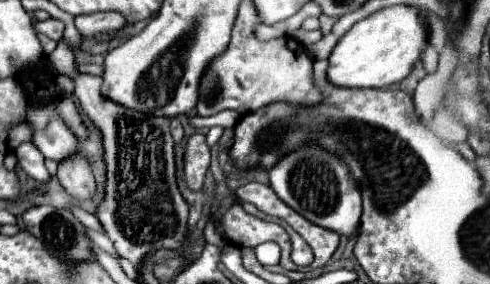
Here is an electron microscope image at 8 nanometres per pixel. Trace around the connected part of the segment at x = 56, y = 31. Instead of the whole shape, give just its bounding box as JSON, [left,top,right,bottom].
[34,18,64,40]

